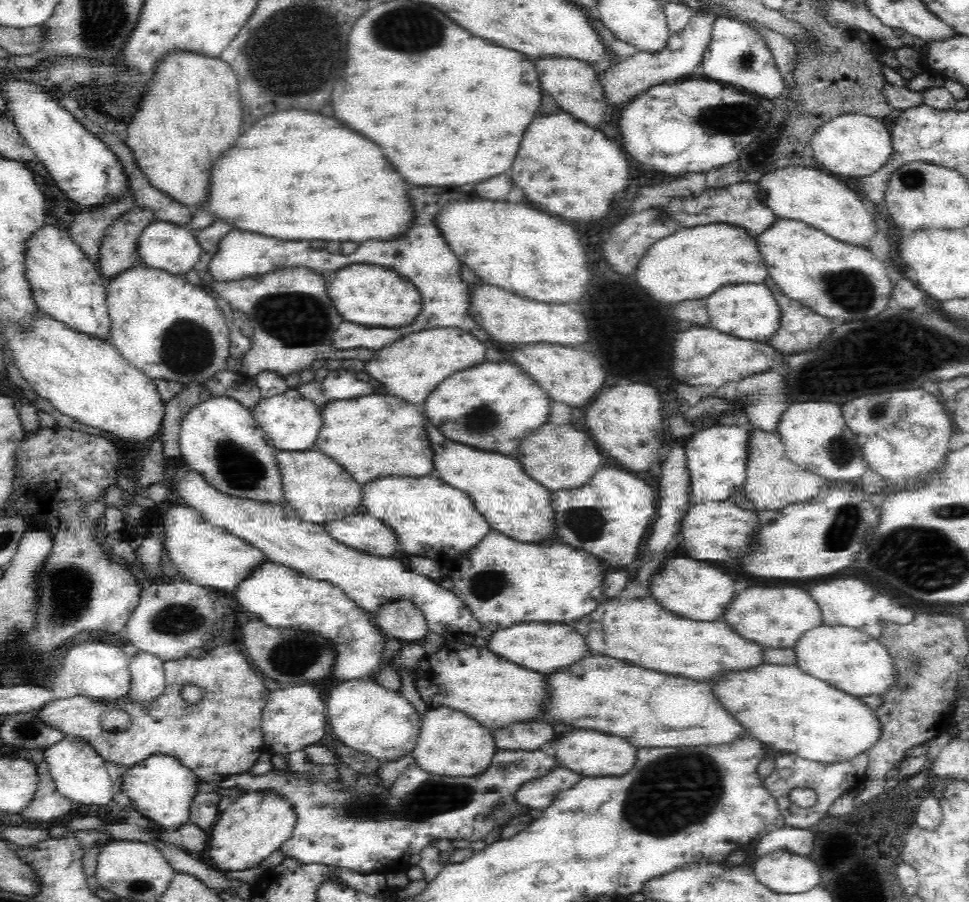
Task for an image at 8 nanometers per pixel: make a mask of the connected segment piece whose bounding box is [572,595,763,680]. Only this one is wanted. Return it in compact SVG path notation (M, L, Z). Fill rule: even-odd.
M646 595L638 598L616 596L608 602L602 602L594 612L572 622L572 630L584 641L584 647L588 646L590 654L628 660L640 668L684 678L708 680L706 676L728 672L728 668L750 668L752 664L763 663L758 651L759 645L740 640L740 636L728 630L722 620L688 620L676 616L676 613L666 612L651 596ZM594 622L600 622L600 626L592 628Z

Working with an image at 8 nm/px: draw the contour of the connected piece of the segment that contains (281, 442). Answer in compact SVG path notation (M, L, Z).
M288 388L272 396L261 397L250 409L254 420L276 449L305 451L312 449L316 434L320 430L319 406L304 398L297 388Z

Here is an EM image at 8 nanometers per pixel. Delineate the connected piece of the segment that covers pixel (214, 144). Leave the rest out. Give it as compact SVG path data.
M172 46L172 52L154 64L154 74L144 82L140 102L126 124L125 145L135 154L138 166L152 186L198 209L208 182L208 164L220 148L228 148L240 136L237 76L221 57L195 49Z

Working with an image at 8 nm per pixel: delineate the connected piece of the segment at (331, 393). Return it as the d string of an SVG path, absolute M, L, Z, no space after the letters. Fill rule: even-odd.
M342 368L336 372L329 372L321 383L322 392L329 401L352 396L366 396L375 388L374 384L359 380L354 373L344 372Z

